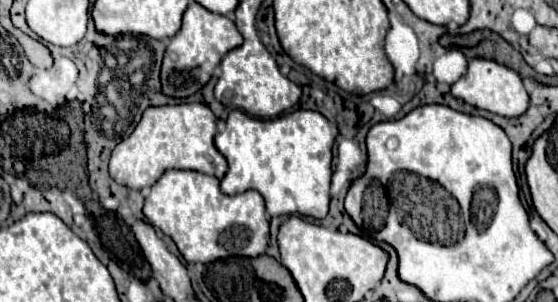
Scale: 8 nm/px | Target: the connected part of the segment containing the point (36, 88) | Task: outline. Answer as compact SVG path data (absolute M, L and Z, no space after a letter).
M55 55L55 65L49 71L39 71L31 79L31 89L35 95L43 97L49 103L63 105L67 101L67 89L75 85L79 71L71 59L65 55Z

